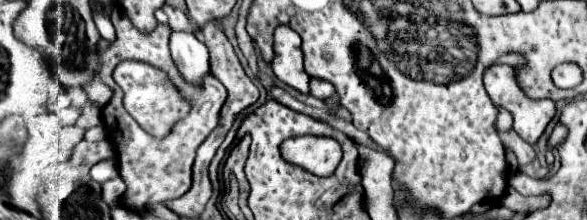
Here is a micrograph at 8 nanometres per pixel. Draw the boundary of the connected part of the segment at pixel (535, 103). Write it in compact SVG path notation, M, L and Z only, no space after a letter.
M493 65L485 71L485 91L495 105L507 109L513 115L513 131L529 145L535 145L535 141L543 135L547 123L555 115L555 103L551 99L529 99L523 93L523 89L517 83L515 71L509 65Z

